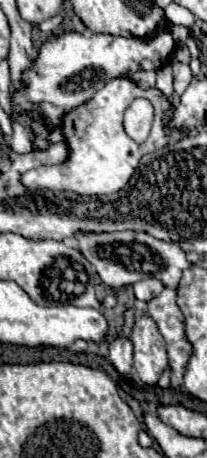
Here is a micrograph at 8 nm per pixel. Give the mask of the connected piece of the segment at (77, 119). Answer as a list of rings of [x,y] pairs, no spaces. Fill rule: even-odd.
[[[117,77],[107,81],[103,89],[99,89],[89,101],[71,109],[63,115],[63,137],[69,147],[69,157],[61,165],[31,169],[21,177],[21,183],[27,189],[49,189],[49,191],[73,191],[79,195],[105,195],[121,191],[133,171],[137,169],[137,161],[143,153],[157,151],[169,143],[169,113],[173,103],[157,89],[143,89],[129,77]],[[147,97],[155,107],[155,121],[149,139],[143,145],[137,145],[123,129],[123,115],[127,107],[137,99]]]

